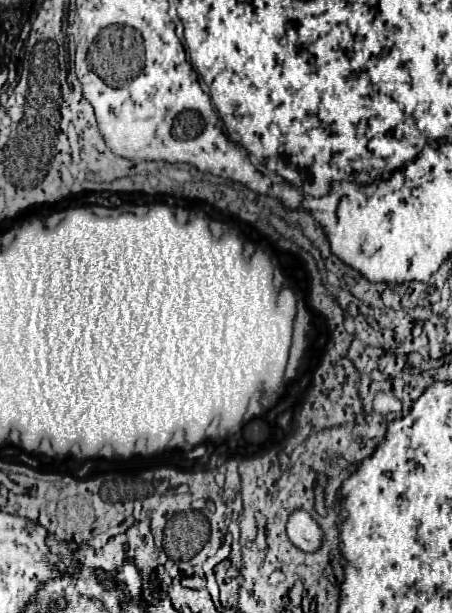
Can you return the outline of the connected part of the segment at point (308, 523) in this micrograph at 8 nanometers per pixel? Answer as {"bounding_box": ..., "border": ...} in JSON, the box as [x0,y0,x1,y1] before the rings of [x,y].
{"bounding_box":[287,510,321,552],"border":[[[293,510],[287,520],[287,538],[305,552],[315,552],[321,546],[321,528],[305,510]]]}

